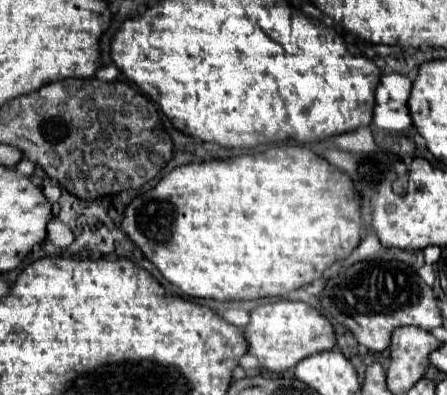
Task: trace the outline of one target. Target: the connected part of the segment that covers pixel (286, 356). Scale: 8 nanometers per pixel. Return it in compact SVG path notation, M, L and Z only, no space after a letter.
M279 300L251 310L249 316L251 320L245 328L245 338L249 342L249 354L257 356L261 368L285 372L311 354L335 348L333 324L305 302Z

